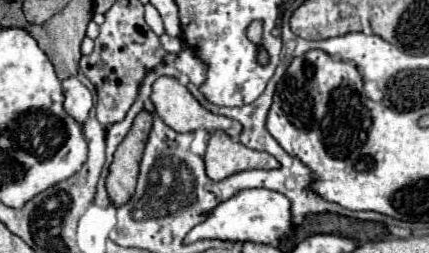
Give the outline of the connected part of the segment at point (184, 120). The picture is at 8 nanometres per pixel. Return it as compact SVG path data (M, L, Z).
M160 76L154 84L152 84L152 94L150 94L150 100L154 104L154 110L156 114L164 120L166 126L170 126L172 130L176 132L194 132L194 130L224 130L228 136L236 138L242 130L240 122L234 122L226 116L216 116L212 112L208 112L206 108L202 108L196 98L186 90L186 86L182 86L176 78L170 78L170 76Z

